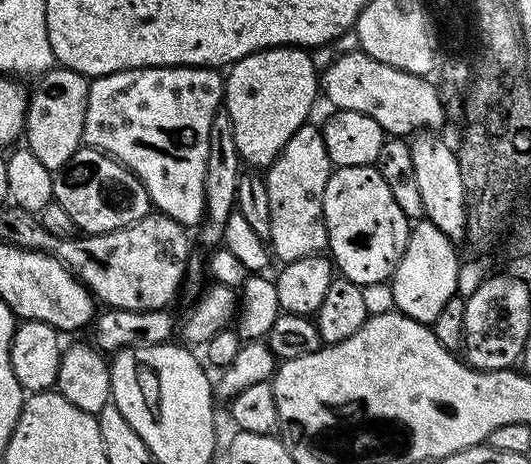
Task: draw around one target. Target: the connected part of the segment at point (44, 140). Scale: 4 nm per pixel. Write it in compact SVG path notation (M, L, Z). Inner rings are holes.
M54 68L46 70L36 82L37 87L31 90L25 110L23 142L48 170L56 172L65 167L77 150L82 149L85 141L83 124L87 116L90 79L74 70Z

